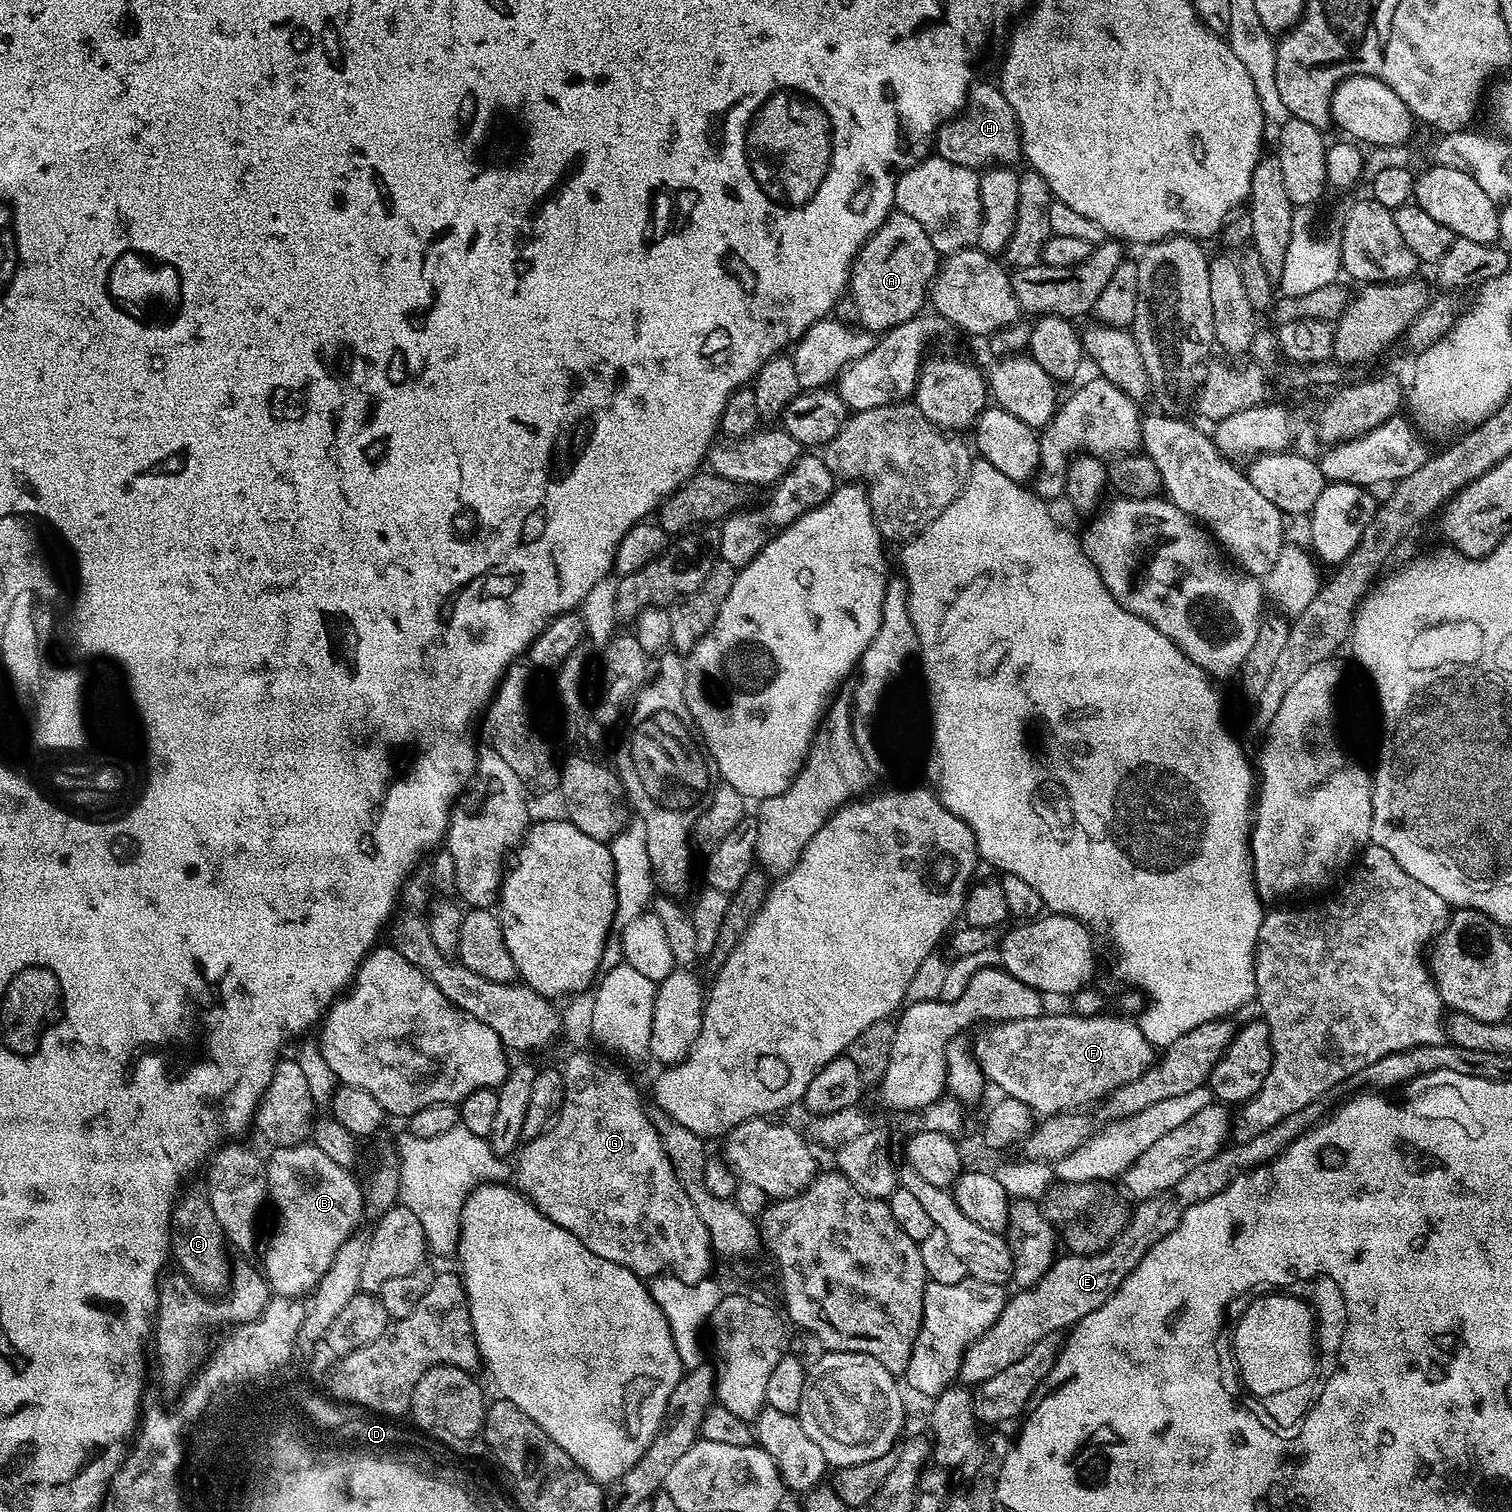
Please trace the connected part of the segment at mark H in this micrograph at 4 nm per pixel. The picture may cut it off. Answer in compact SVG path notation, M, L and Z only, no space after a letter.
M973 83L968 89L968 102L962 111L945 120L934 137L935 155L958 166L983 170L989 166L1016 166L1021 163L1020 127L1010 102L995 83Z

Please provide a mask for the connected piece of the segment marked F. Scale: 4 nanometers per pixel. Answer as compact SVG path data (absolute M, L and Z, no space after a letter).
M1045 1014L1025 1020L996 1022L985 1027L988 1028L985 1032L978 1033L976 1041L971 1041L971 1052L989 1085L997 1084L1003 1095L1025 1103L1033 1113L1045 1117L1057 1116L1059 1112L1084 1110L1089 1107L1087 1104L1092 1104L1095 1100L1103 1101L1114 1090L1118 1090L1118 1086L1134 1082L1134 1078L1142 1075L1154 1062L1154 1049L1142 1034L1139 1023L1135 1019L1127 1020L1124 1016L1108 1015Z

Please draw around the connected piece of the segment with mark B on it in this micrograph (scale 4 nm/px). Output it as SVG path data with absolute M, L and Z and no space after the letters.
M311 1142L302 1144L290 1144L287 1146L280 1146L272 1150L273 1154L269 1160L266 1160L266 1175L268 1178L268 1188L271 1203L274 1202L278 1216L276 1218L276 1226L266 1252L266 1266L264 1265L265 1275L268 1277L268 1282L273 1288L273 1291L282 1298L299 1299L309 1295L320 1283L322 1274L329 1269L330 1263L334 1260L334 1255L338 1252L338 1247L342 1246L342 1242L349 1239L353 1233L357 1231L356 1228L362 1221L364 1216L364 1190L359 1179L352 1177L353 1173L347 1168L338 1166L338 1162L334 1162L331 1158L326 1158L326 1154L322 1154L322 1150L318 1150L318 1146Z

